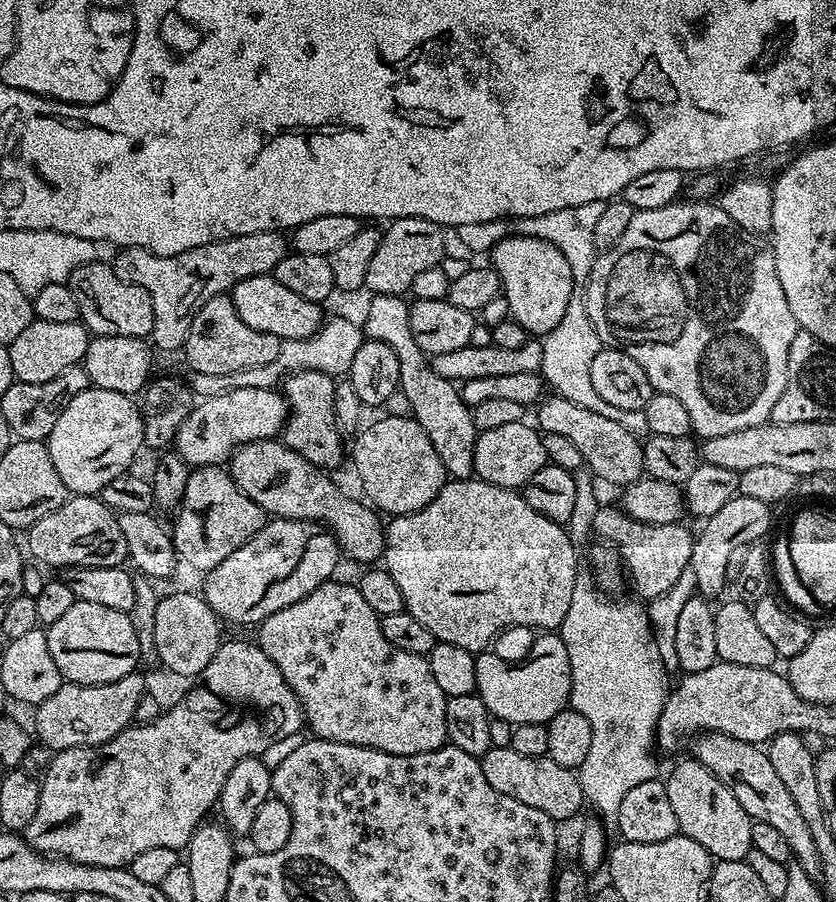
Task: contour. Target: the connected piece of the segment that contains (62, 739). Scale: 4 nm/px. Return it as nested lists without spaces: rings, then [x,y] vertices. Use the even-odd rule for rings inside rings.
[[[139,671],[126,674],[126,678],[118,678],[118,682],[109,684],[61,683],[60,688],[46,698],[46,702],[35,705],[35,739],[37,736],[46,747],[52,748],[53,753],[105,744],[133,723],[134,710],[138,710],[138,702],[144,695],[144,676]]]

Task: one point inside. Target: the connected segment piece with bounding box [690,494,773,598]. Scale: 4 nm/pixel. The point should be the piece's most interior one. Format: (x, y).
(742, 521)

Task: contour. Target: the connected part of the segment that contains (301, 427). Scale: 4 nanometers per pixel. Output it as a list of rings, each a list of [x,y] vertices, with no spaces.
[[[294,372],[282,384],[282,395],[288,401],[282,443],[294,454],[302,454],[315,468],[325,470],[333,470],[346,460],[346,440],[334,414],[335,389],[336,380],[321,372]]]

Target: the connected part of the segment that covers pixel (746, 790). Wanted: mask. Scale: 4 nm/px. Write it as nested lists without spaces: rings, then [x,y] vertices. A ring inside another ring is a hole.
[[[706,732],[695,737],[695,759],[699,760],[718,782],[725,784],[738,798],[738,806],[746,810],[755,822],[766,822],[774,826],[790,842],[795,863],[806,870],[813,878],[819,877],[820,859],[818,858],[818,846],[814,846],[814,834],[810,834],[810,826],[806,826],[806,818],[802,818],[798,806],[794,806],[794,798],[790,798],[790,790],[778,779],[778,773],[774,771],[774,765],[770,762],[767,751],[759,744],[742,742],[738,738],[730,738],[728,734],[721,732]]]

